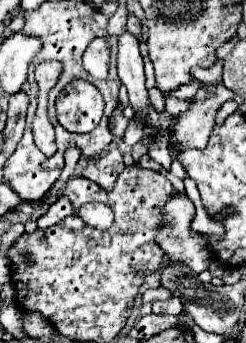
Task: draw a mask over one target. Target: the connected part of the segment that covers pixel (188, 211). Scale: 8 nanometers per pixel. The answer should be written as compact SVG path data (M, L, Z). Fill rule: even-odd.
M175 194L165 208L171 226L159 234L159 246L169 256L169 264L185 264L195 274L201 274L213 262L213 252L209 252L203 238L195 238L195 232L191 232L191 220L195 218L193 202L187 196Z

